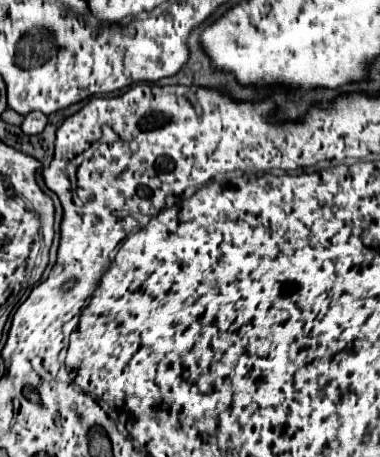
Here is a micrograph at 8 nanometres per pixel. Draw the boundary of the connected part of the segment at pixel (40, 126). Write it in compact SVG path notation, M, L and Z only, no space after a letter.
M30 112L24 122L22 122L22 132L24 134L40 134L46 126L46 116L42 112Z

